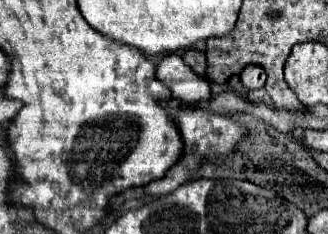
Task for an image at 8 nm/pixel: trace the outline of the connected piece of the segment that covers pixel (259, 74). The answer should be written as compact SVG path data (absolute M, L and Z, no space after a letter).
M250 64L250 66L246 66L246 68L242 70L240 78L242 78L242 84L244 84L248 90L258 90L258 88L262 88L264 82L266 82L266 72L264 72L262 66Z

